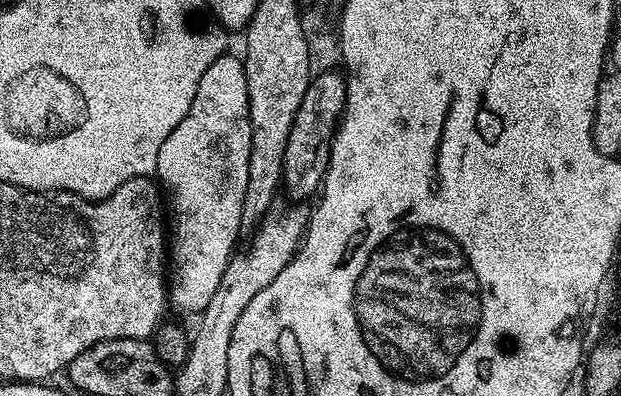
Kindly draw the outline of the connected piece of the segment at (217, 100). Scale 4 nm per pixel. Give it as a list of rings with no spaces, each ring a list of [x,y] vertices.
[[[226,53],[203,73],[187,117],[171,129],[159,149],[155,175],[167,196],[167,203],[177,203],[177,211],[243,213],[249,180],[249,146],[251,127],[245,64],[238,56],[236,59],[232,53]]]

